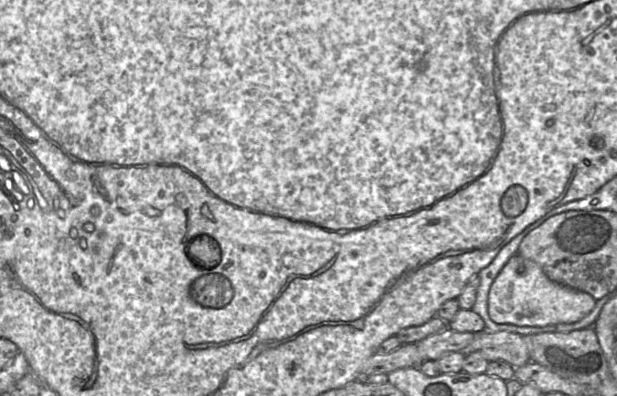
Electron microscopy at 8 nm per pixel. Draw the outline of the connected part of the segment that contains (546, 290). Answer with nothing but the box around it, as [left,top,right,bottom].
[488,256,596,327]

